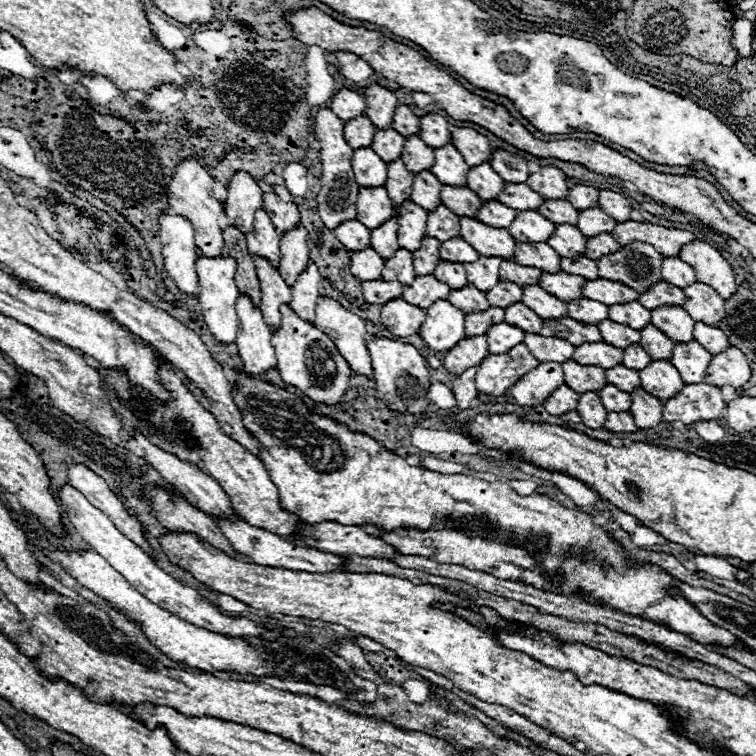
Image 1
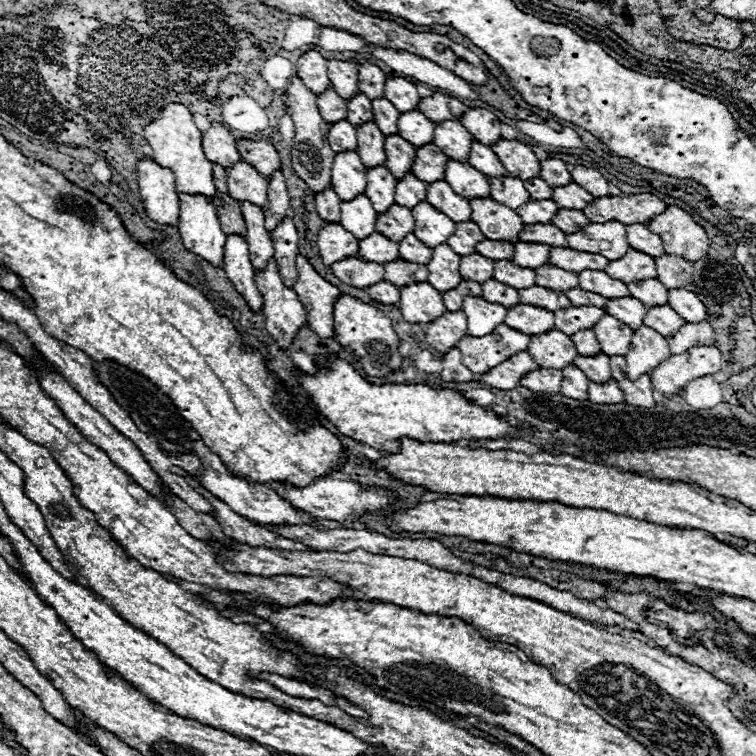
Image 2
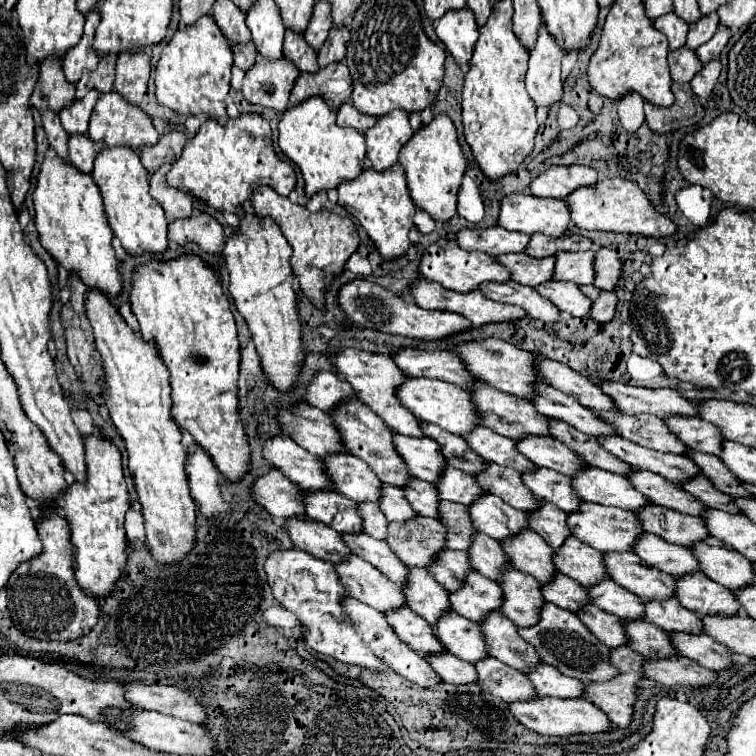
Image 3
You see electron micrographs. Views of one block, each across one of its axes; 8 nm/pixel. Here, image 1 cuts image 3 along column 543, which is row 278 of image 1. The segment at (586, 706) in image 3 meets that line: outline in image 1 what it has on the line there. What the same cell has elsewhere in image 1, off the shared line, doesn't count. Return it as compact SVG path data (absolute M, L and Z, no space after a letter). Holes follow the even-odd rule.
M700 240L688 242L680 248L678 256L686 264L692 264L694 272L698 274L696 278L708 286L714 286L720 296L728 298L736 292L734 272L730 264L710 244L700 242Z

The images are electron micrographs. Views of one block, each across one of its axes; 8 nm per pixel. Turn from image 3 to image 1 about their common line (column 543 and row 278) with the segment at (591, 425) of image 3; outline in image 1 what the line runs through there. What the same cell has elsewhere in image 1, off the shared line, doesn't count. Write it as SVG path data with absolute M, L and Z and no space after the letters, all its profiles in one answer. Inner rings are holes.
M398 248L392 258L384 260L382 278L384 280L400 280L400 284L412 284L416 278L414 264L412 264L412 252Z

